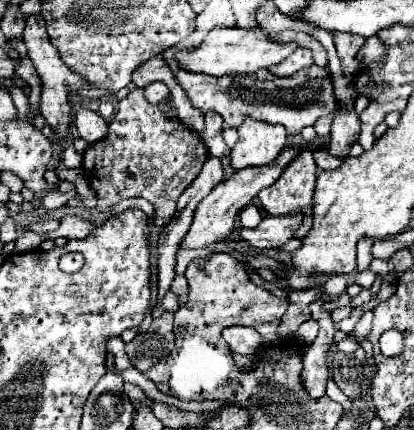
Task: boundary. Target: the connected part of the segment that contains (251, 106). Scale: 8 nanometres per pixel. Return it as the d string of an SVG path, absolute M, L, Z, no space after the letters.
M181 71L175 73L175 81L183 87L195 109L199 109L201 113L213 111L223 117L225 125L235 129L243 123L243 117L255 117L257 121L285 125L287 133L299 133L303 127L315 125L319 117L335 111L333 85L327 79L319 79L319 85L283 89L273 81L259 81L255 75L225 75L221 79L215 79L211 75Z

